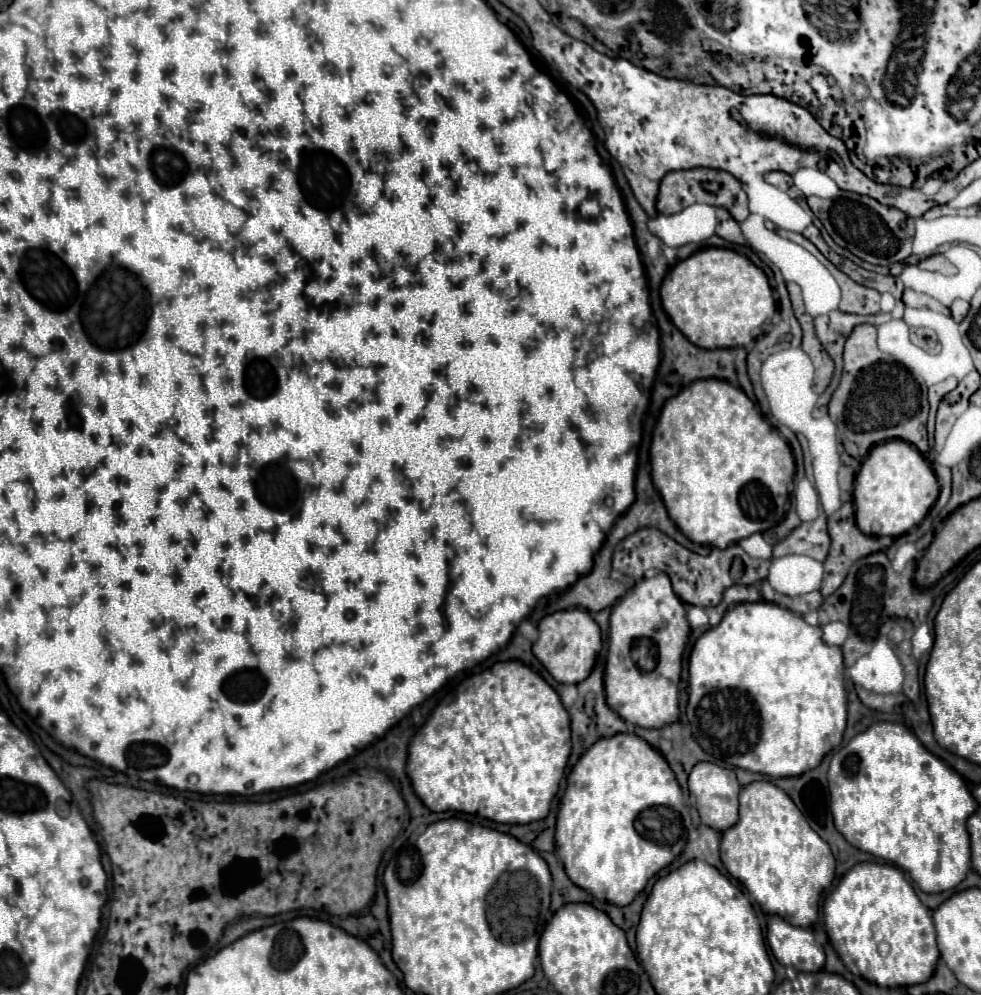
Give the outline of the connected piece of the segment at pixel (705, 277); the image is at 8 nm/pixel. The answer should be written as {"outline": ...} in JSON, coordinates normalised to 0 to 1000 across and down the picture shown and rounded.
{"outline":[[[718,249],[693,261],[675,281],[675,308],[687,328],[707,346],[720,352],[730,350],[750,350],[760,348],[771,342],[787,324],[791,314],[791,304],[787,299],[787,289],[783,285],[781,275],[771,269],[760,257],[750,255],[748,251],[740,249]]]}

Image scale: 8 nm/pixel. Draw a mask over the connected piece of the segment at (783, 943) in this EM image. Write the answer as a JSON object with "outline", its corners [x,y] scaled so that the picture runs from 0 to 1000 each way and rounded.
{"outline":[[[785,921],[781,943],[787,959],[797,971],[807,971],[813,977],[838,975],[840,955],[826,935],[807,931],[795,921]]]}

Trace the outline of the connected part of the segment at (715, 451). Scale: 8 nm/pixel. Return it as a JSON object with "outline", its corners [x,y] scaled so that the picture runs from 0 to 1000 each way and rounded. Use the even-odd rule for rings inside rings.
{"outline":[[[720,380],[705,384],[679,402],[665,436],[663,466],[665,484],[673,494],[683,521],[705,545],[738,551],[769,535],[789,531],[801,517],[803,486],[809,478],[809,458],[795,434],[785,428],[775,418],[769,404],[744,384]]]}

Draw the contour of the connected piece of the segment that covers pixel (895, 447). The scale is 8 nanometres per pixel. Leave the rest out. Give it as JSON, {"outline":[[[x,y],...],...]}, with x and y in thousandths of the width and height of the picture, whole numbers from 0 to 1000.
{"outline":[[[905,442],[891,448],[879,464],[871,484],[873,527],[885,539],[919,539],[938,527],[948,509],[956,501],[956,484],[952,472],[944,466],[934,448],[922,442]]]}

